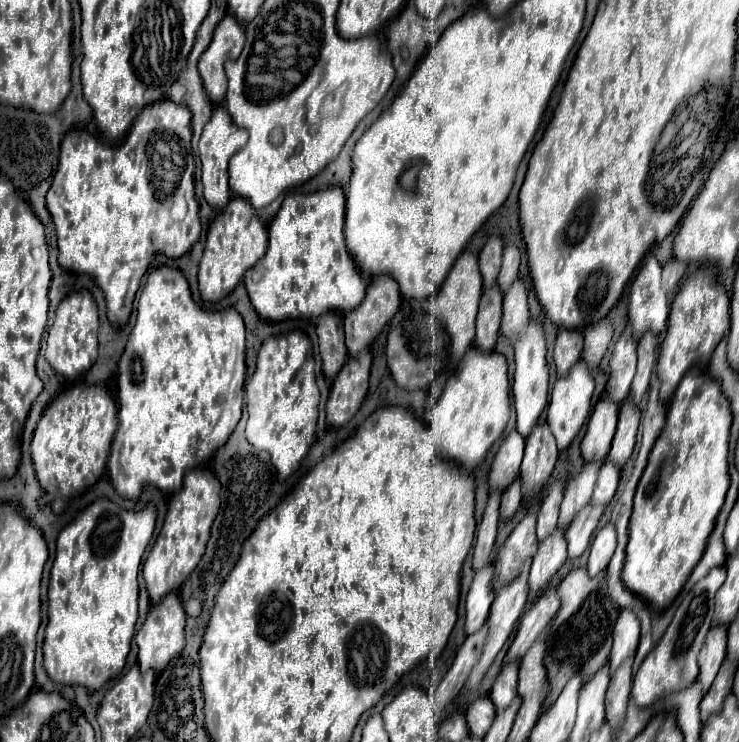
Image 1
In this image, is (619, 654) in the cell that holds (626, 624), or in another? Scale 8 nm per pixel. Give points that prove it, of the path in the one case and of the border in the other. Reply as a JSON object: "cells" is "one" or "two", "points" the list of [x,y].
{"cells":"one","points":[[627,639]]}

